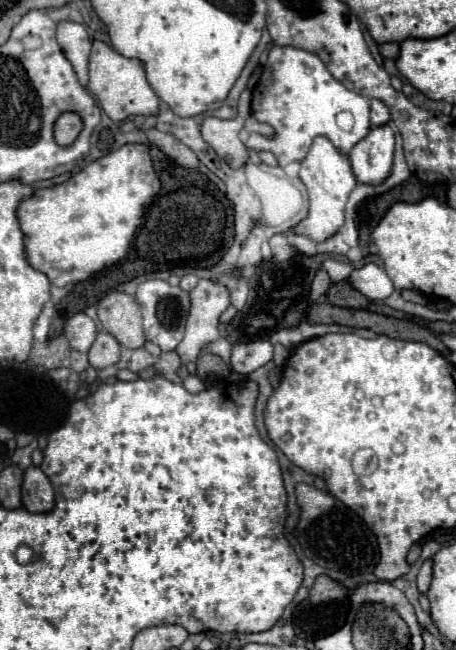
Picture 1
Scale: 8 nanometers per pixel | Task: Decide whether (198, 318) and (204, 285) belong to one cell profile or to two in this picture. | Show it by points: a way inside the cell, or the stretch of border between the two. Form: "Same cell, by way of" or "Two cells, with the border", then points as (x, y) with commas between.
Same cell, by way of (197, 301)

